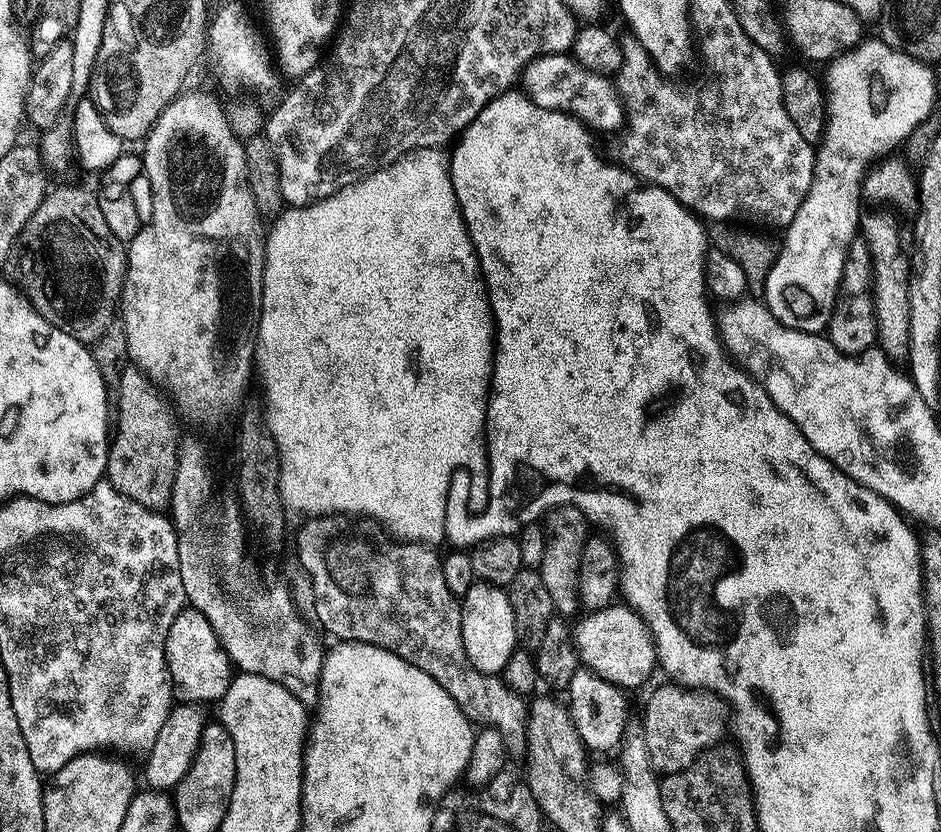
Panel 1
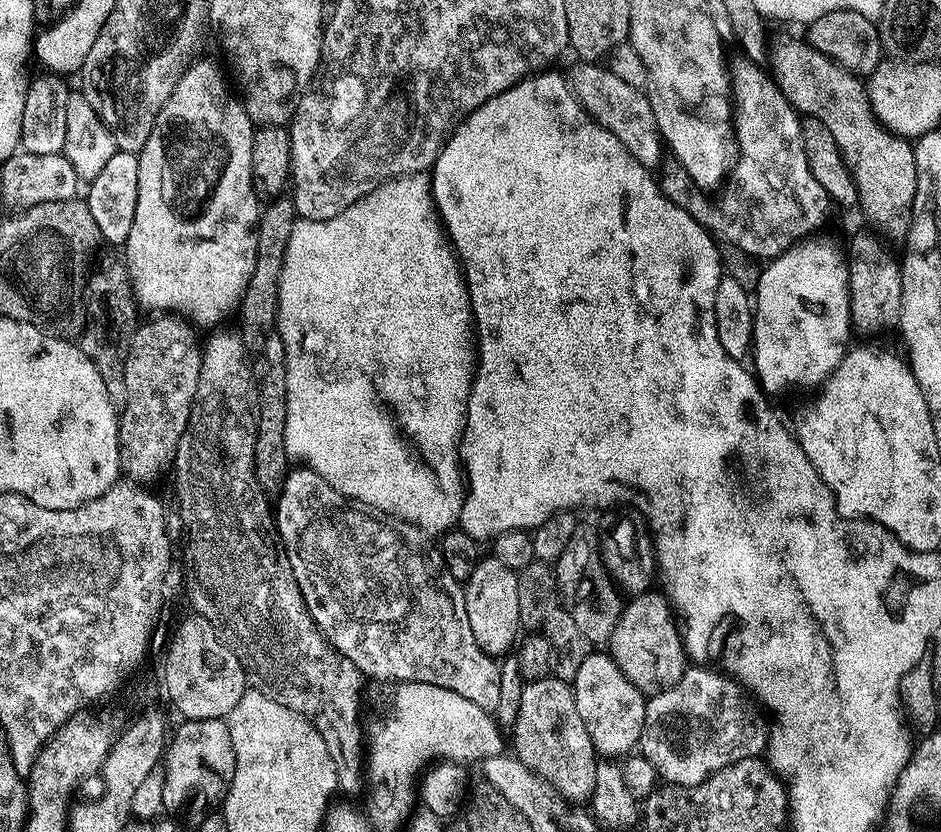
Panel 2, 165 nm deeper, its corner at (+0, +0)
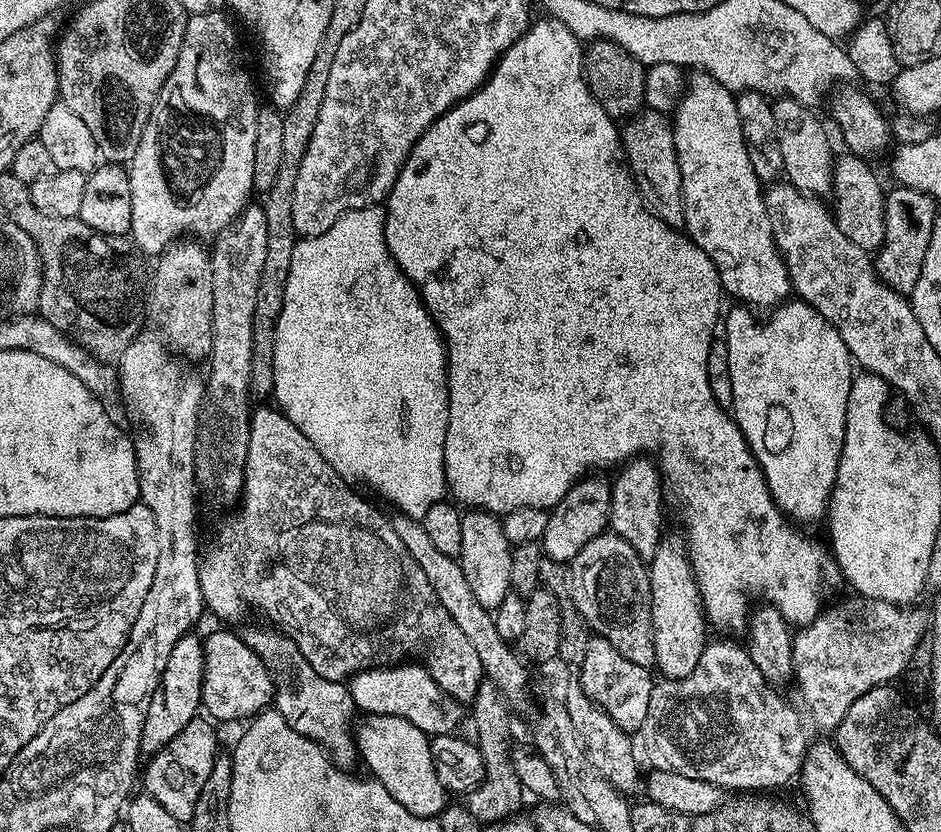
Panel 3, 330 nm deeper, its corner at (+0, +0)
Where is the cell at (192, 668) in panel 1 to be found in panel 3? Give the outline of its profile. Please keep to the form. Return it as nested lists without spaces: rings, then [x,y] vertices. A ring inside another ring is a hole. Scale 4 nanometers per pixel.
[[[212,632],[203,637],[204,677],[202,678],[203,711],[213,721],[247,721],[257,712],[265,711],[273,703],[272,679],[258,654],[246,646],[243,635],[232,632]]]

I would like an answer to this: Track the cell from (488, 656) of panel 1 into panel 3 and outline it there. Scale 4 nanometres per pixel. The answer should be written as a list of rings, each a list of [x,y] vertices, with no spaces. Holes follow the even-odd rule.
[[[468,510],[462,515],[462,550],[458,561],[474,595],[489,610],[499,608],[500,603],[512,591],[510,582],[510,558],[514,545],[506,538],[501,517],[483,510]]]

